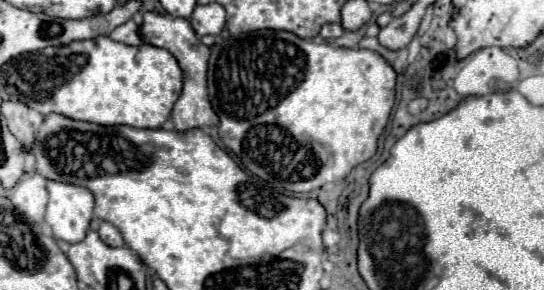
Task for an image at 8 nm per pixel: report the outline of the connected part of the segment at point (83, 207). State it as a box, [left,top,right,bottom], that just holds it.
[46,180,94,244]

